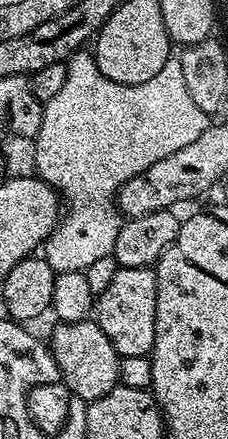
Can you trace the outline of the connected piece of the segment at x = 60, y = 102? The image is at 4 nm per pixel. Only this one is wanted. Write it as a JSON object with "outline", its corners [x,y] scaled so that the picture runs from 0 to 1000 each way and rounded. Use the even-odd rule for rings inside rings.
{"outline":[[[342,116],[320,123],[298,141],[303,159],[294,162],[294,189],[259,207],[259,216],[241,216],[241,226],[193,232],[197,260],[189,262],[189,289],[171,289],[171,308],[154,317],[162,342],[145,349],[145,367],[162,374],[154,385],[158,401],[184,412],[202,412],[228,431],[246,431],[254,442],[303,465],[303,478],[281,478],[276,492],[254,501],[232,533],[197,547],[189,560],[189,583],[197,597],[232,613],[246,624],[276,620],[346,620],[399,608],[399,599],[421,599],[430,590],[456,585],[491,585],[496,565],[504,563],[504,542],[518,540],[522,526],[539,510],[535,487],[522,483],[504,451],[531,428],[566,408],[592,408],[592,399],[610,399],[627,390],[645,390],[645,380],[662,380],[662,371],[697,371],[697,362],[732,362],[732,353],[768,353],[768,344],[785,344],[785,335],[820,335],[820,326],[838,326],[851,317],[873,317],[873,308],[890,308],[890,298],[917,292],[925,267],[899,260],[855,239],[838,226],[833,210],[803,180],[803,159],[789,153],[781,132],[750,130],[732,144],[715,148],[715,159],[693,171],[645,180],[640,189],[544,194],[539,189],[504,189],[487,180],[469,180],[434,162],[421,139],[386,118]]]}

